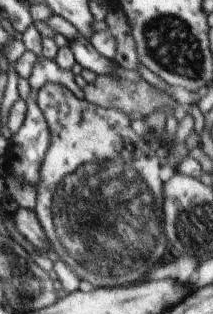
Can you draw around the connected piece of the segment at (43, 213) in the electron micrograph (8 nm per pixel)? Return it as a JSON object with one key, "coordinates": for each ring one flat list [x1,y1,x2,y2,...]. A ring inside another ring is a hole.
{"coordinates":[[63,82,45,84,37,98,50,128,50,145,39,169,34,211,53,254,68,264,77,278,93,286,131,286,161,260,163,252,169,253,164,262,171,262,171,246,167,248,167,238,161,230,164,182,159,172,163,166,148,142,133,130,129,115,80,99]]}

